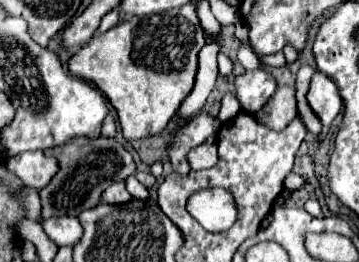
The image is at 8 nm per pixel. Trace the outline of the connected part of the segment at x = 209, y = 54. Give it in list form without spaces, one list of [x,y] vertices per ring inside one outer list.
[[[218,42],[206,44],[200,54],[198,54],[198,72],[196,72],[196,82],[194,88],[190,92],[190,96],[182,102],[180,106],[180,116],[182,120],[194,116],[200,112],[200,108],[204,106],[206,98],[210,96],[210,92],[214,90],[216,84],[216,76],[218,76],[218,64],[216,64],[216,54],[220,50]]]

